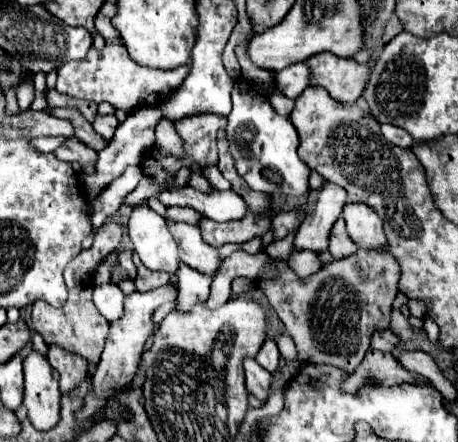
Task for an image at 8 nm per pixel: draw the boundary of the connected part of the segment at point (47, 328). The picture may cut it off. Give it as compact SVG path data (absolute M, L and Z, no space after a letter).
M107 220L103 226L97 228L95 232L95 240L93 246L85 252L81 252L71 266L67 266L65 270L65 284L69 290L69 298L61 308L53 308L43 300L37 300L33 304L33 328L45 338L45 342L57 342L59 346L63 346L65 350L71 350L79 356L83 356L89 364L97 364L103 352L103 344L105 344L105 336L107 336L107 326L109 322L99 314L99 310L95 310L95 304L91 302L91 290L93 290L93 274L95 268L99 266L99 262L111 254L113 250L117 250L117 246L121 244L123 238L123 228L121 224L117 224L115 220Z

